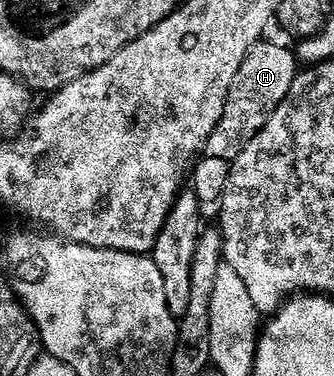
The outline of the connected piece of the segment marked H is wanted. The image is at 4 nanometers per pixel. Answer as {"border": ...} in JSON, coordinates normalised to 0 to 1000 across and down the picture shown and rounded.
{"border":[[[769,114],[746,136],[740,154],[728,154],[728,176],[716,176],[716,197],[704,197],[704,218],[686,242],[668,314],[656,314],[644,356],[632,356],[632,367],[614,380],[611,412],[698,428],[707,415],[728,410],[751,367],[763,367],[763,356],[787,346],[817,295],[859,261],[895,189],[895,162],[874,125],[793,114]]]}

